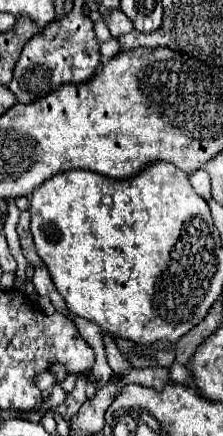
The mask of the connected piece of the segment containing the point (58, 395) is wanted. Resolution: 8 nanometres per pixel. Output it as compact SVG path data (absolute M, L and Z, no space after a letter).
M56 383L54 387L52 387L52 397L48 399L48 401L43 401L42 404L36 409L37 411L48 410L52 407L56 407L56 405L60 405L60 403L64 403L66 401L66 393L60 389L60 385Z

